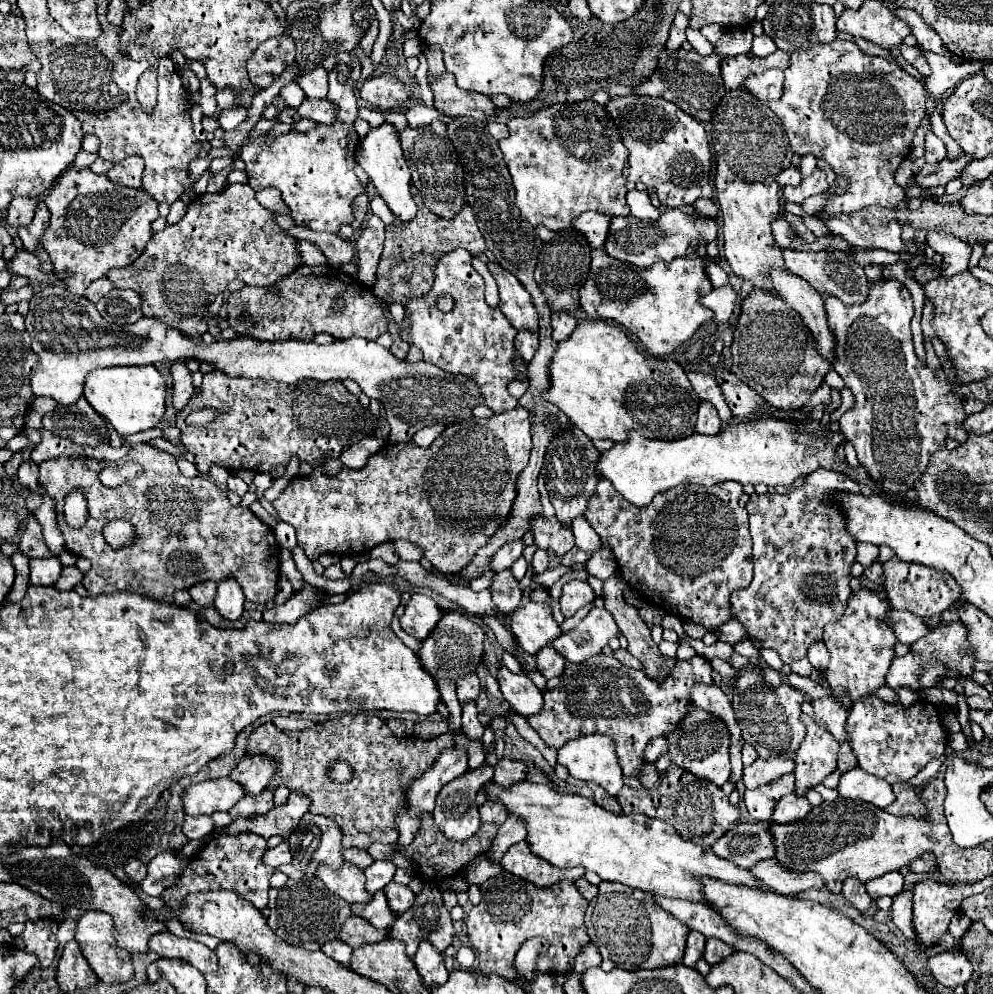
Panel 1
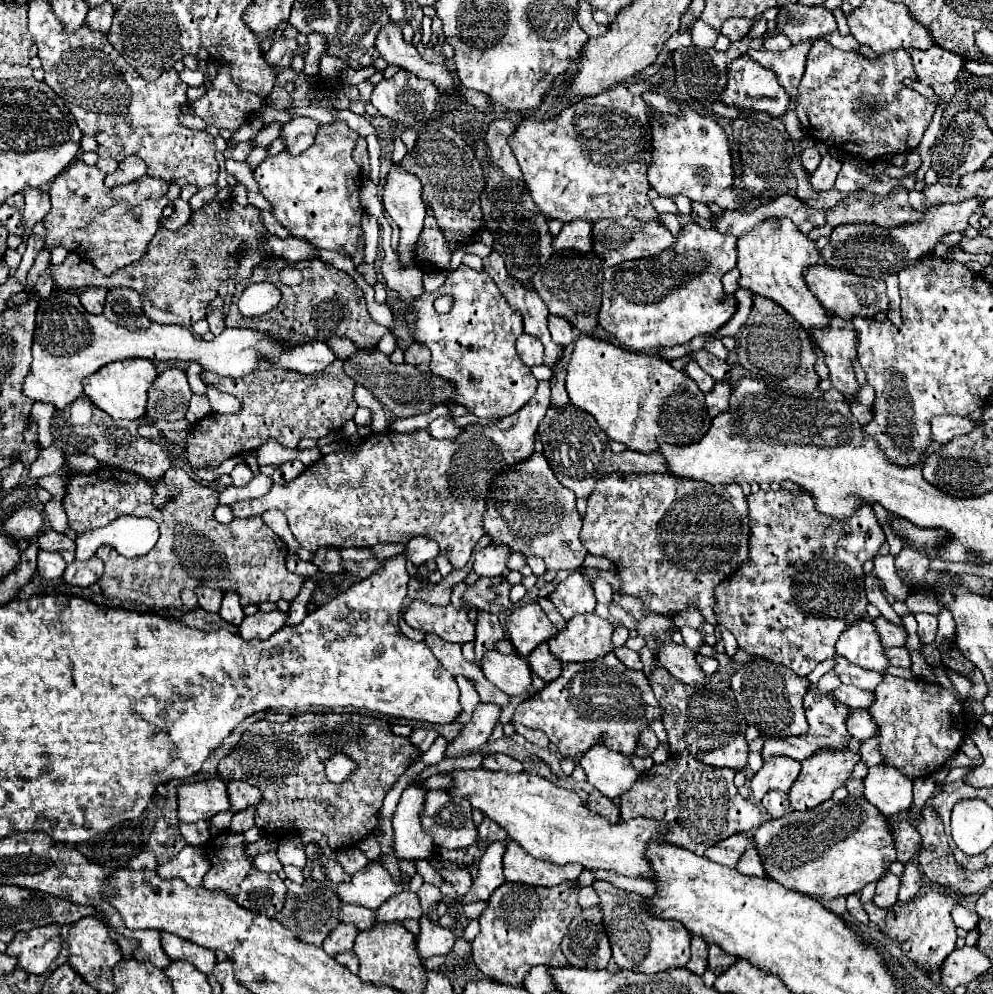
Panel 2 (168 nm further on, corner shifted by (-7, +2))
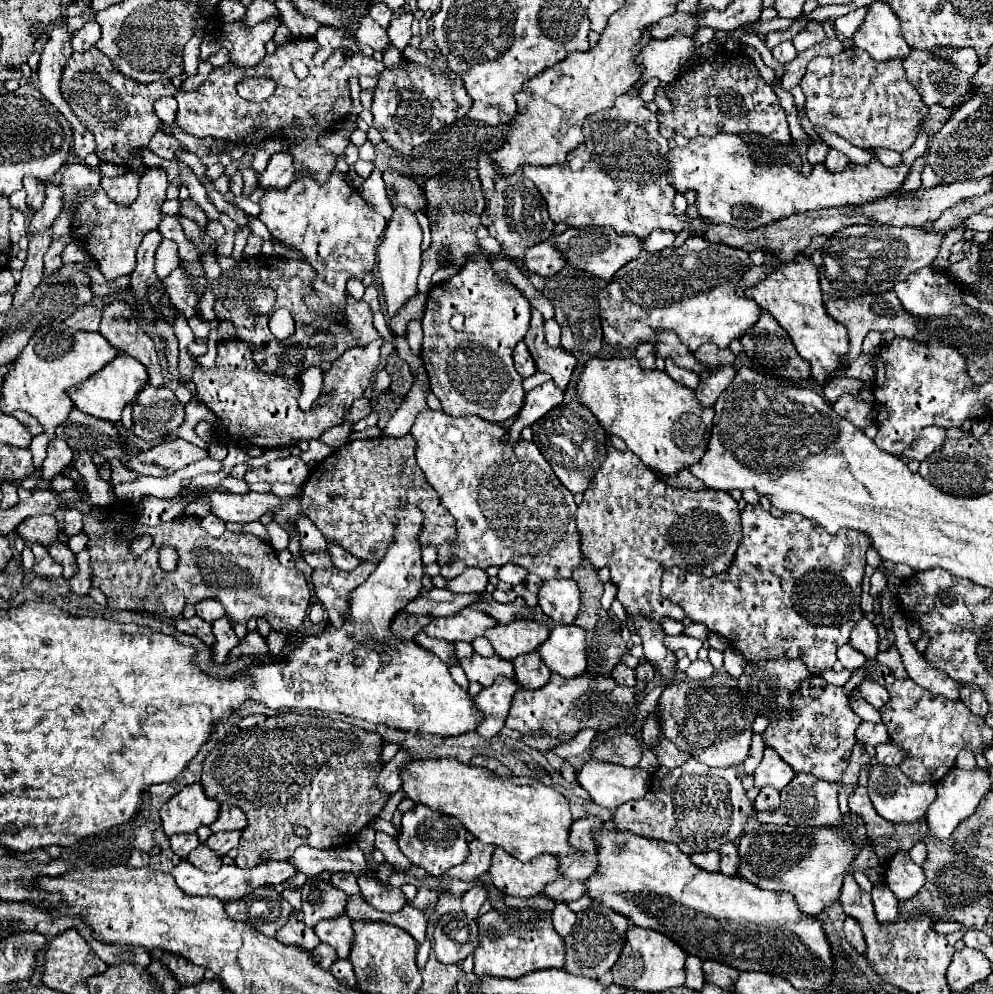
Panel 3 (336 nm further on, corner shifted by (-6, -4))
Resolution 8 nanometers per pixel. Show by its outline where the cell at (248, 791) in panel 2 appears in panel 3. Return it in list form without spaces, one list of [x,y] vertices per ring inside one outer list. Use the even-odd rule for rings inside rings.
[[[223,805],[219,807],[219,819],[211,825],[213,833],[221,833],[221,831],[243,831],[247,827],[247,817],[243,811],[239,811],[237,807],[231,805]]]

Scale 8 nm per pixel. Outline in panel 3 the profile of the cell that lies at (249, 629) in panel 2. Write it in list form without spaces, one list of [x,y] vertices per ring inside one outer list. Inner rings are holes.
[[[253,631],[253,633],[247,633],[241,643],[229,653],[229,657],[233,657],[231,661],[239,659],[239,657],[247,657],[247,655],[267,655],[267,645],[265,645],[265,639]]]

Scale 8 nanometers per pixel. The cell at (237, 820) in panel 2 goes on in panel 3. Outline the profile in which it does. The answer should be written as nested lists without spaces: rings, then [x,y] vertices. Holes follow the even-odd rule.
[[[241,831],[217,833],[217,835],[211,835],[211,837],[205,841],[205,845],[207,845],[215,855],[225,857],[233,847],[237,847],[237,843],[239,843],[239,835],[241,835]]]

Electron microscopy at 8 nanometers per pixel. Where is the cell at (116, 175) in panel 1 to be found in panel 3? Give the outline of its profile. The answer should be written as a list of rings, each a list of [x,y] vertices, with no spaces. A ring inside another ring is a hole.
[[[127,171],[121,177],[101,179],[101,187],[107,193],[107,197],[119,205],[131,205],[137,197],[137,185],[139,185],[139,173]]]

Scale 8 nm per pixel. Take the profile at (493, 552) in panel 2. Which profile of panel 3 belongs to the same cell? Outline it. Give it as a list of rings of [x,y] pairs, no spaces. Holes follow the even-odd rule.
[[[471,567],[471,569],[465,569],[459,577],[447,581],[445,587],[453,593],[483,593],[487,587],[487,581],[489,577],[483,569]]]

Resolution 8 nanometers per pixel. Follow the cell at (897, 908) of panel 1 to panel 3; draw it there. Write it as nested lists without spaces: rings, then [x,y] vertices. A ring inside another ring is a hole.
[[[897,851],[885,871],[885,883],[897,899],[911,899],[925,883],[923,869],[909,859],[907,851]]]

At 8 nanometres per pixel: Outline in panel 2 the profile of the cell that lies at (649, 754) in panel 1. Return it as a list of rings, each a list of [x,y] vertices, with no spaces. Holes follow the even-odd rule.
[[[644,729],[644,733],[640,733],[640,739],[638,739],[638,747],[636,747],[636,753],[638,757],[648,757],[654,753],[654,749],[658,747],[658,737],[652,729]]]

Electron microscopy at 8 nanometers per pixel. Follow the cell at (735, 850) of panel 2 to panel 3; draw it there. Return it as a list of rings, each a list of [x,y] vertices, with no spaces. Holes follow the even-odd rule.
[[[705,851],[705,853],[693,853],[689,855],[691,863],[705,871],[719,871],[719,853],[717,851]]]

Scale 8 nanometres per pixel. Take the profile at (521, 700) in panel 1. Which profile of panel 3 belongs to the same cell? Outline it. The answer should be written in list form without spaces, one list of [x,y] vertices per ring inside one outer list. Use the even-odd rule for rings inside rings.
[[[473,653],[469,659],[461,659],[459,663],[461,663],[467,679],[469,681],[477,681],[483,687],[489,687],[495,681],[495,677],[499,677],[499,675],[515,677],[513,663],[511,661],[503,661],[503,659],[495,657],[495,655],[481,657],[481,655]]]

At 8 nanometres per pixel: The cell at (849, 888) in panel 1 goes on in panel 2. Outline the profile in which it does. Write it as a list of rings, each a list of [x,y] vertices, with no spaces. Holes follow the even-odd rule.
[[[848,895],[846,897],[848,899],[848,911],[850,911],[850,915],[854,917],[854,919],[858,919],[860,923],[868,923],[868,915],[864,913],[864,907],[862,907],[862,903],[860,903],[860,895]]]

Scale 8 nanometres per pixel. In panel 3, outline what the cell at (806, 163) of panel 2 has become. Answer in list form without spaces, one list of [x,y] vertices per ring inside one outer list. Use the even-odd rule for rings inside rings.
[[[813,139],[813,141],[809,141],[809,149],[807,149],[807,159],[809,159],[809,163],[815,165],[815,163],[825,161],[827,151],[829,151],[829,147],[827,147],[821,139]]]

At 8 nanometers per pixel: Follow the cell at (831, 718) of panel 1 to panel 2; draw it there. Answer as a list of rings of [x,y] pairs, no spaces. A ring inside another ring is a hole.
[[[850,709],[846,717],[846,727],[848,733],[858,741],[866,741],[876,735],[876,725],[866,709]]]

